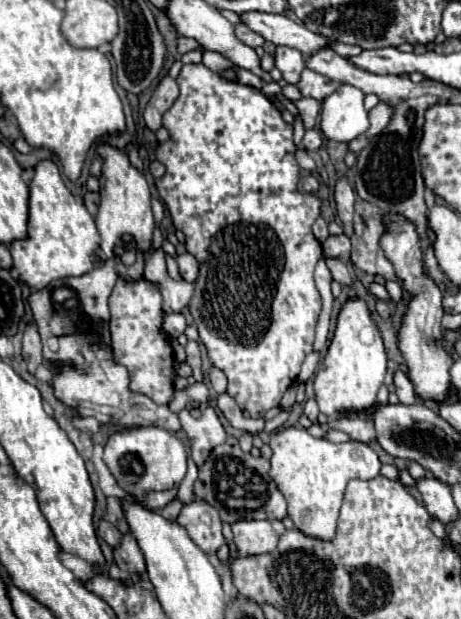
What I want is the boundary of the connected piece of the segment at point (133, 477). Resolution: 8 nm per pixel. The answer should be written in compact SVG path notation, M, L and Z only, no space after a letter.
M133 427L131 431L113 433L105 443L103 461L119 487L149 509L161 509L175 499L179 483L187 473L187 453L183 443L171 431L163 431L161 427Z

